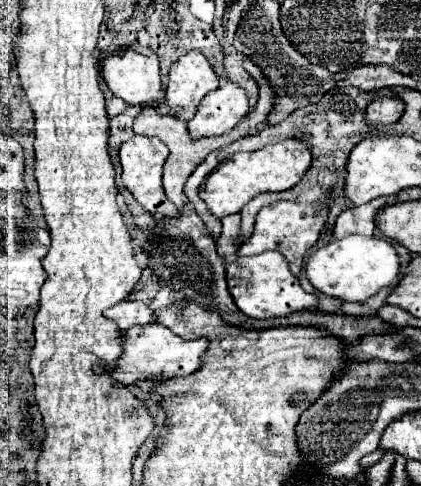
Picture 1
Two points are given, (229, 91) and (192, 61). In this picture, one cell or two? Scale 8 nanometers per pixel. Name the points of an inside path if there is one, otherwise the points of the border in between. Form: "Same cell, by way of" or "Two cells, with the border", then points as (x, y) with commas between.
Two cells, with the border (188, 123), (189, 120), (195, 117), (201, 100), (209, 92), (216, 90), (220, 86), (221, 79)

